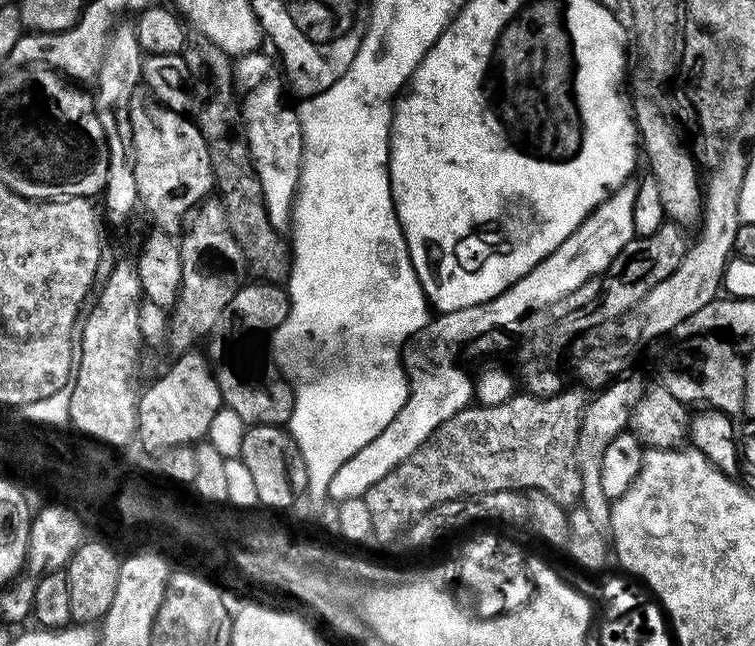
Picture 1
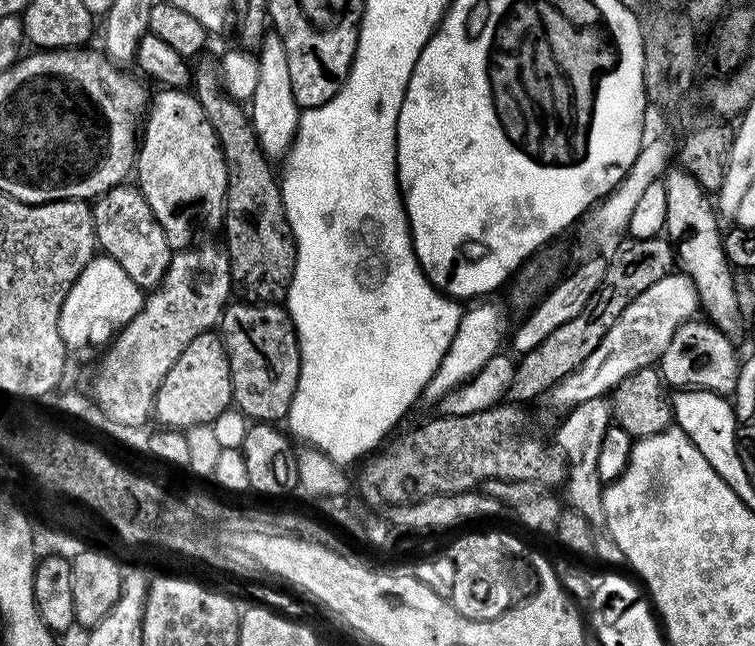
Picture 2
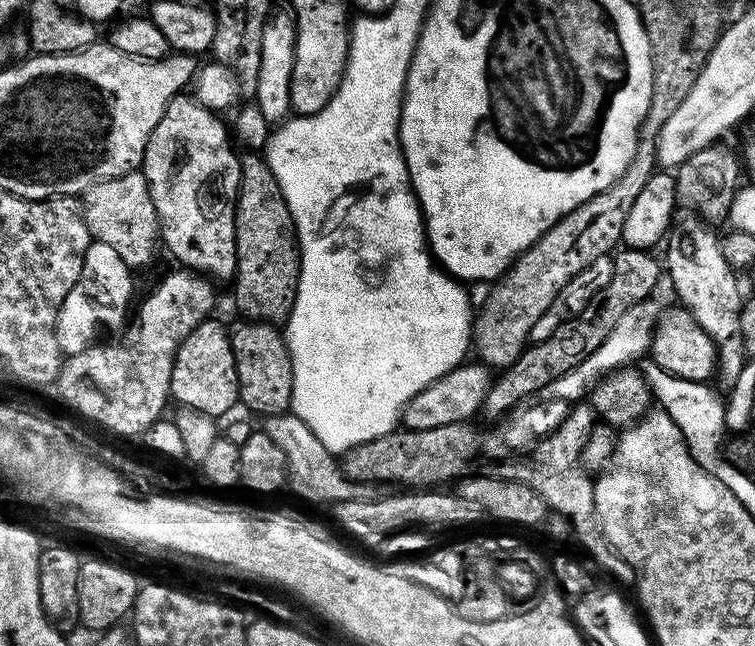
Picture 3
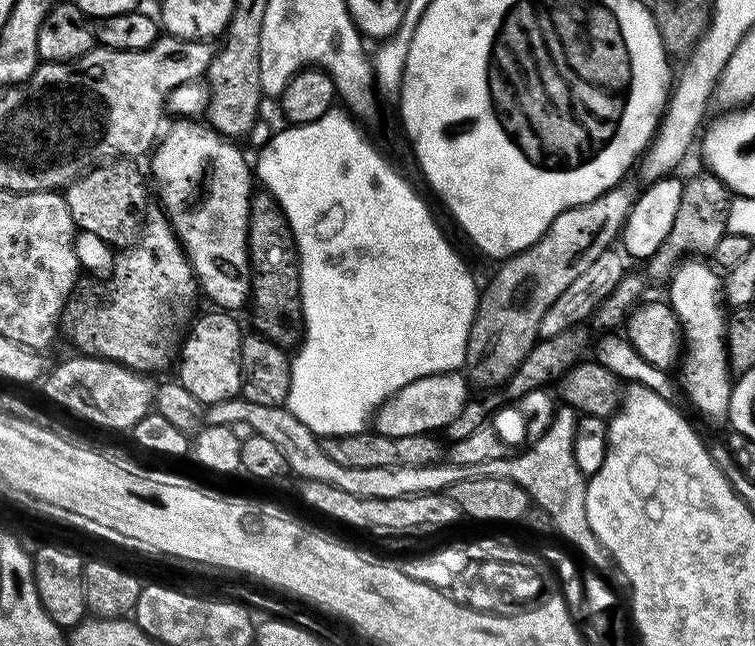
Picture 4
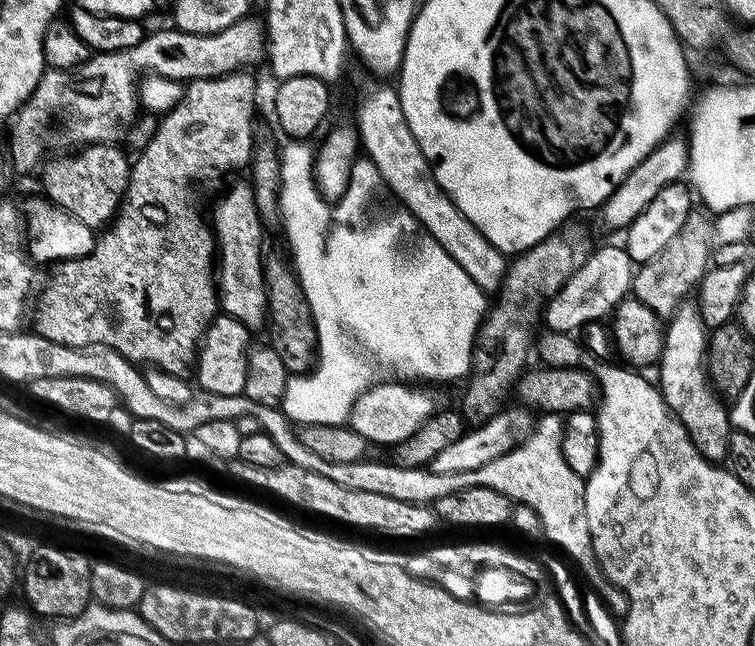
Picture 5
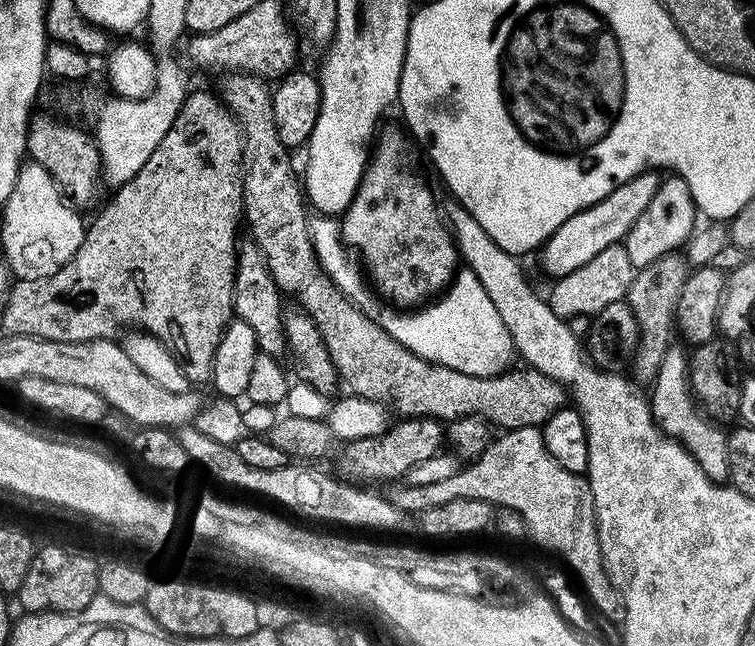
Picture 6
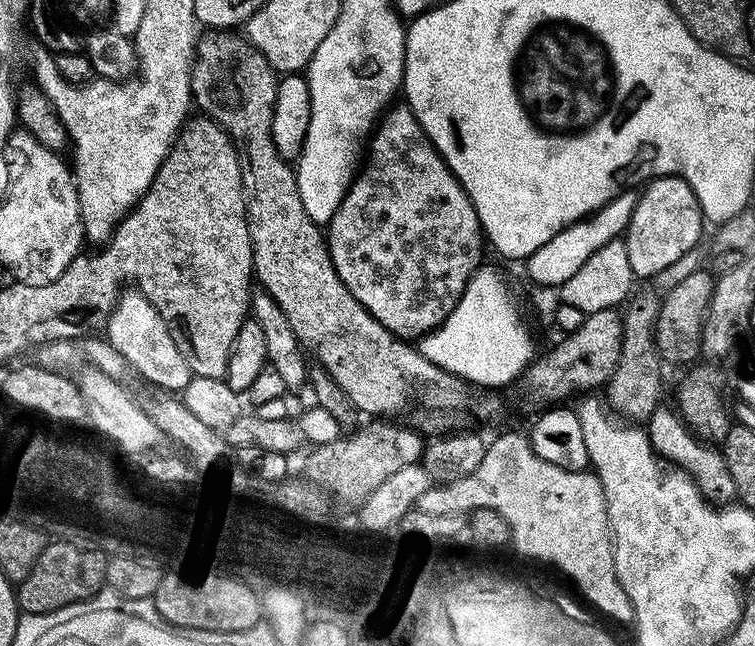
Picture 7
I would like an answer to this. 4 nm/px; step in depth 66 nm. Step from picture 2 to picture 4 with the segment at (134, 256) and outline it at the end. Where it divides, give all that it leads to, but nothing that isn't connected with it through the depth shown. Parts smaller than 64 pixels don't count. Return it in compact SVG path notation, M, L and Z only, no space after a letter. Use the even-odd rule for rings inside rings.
M121 158L107 166L97 166L63 189L64 201L70 206L79 231L96 234L111 246L127 246L135 241L138 224L136 228L136 216L132 211L144 200L144 176L132 164L135 163Z

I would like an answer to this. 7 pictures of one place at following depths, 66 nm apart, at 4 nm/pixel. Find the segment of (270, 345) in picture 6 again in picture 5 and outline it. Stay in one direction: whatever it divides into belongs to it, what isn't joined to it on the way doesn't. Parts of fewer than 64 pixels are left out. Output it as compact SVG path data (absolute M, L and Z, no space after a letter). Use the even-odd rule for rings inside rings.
M251 183L236 184L216 204L212 216L210 212L210 227L214 233L218 253L218 308L221 313L230 318L238 318L249 333L263 333L268 323L268 291L264 281L264 228L262 217L256 209L256 199L252 193Z

